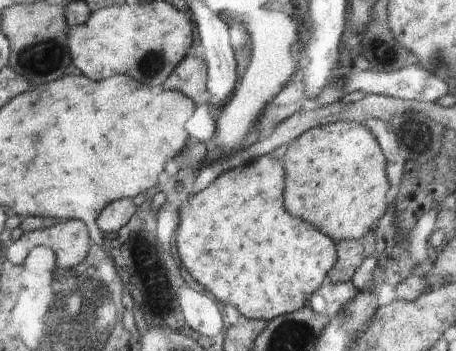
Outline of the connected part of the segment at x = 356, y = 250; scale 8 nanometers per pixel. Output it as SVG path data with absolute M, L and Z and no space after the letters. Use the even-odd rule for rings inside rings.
M359 239L336 241L337 260L328 272L332 283L346 283L364 261L363 245Z

